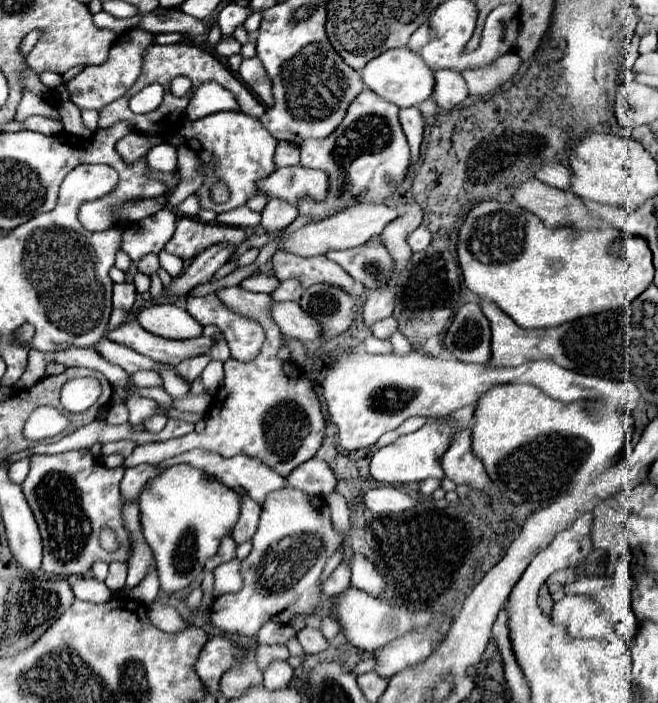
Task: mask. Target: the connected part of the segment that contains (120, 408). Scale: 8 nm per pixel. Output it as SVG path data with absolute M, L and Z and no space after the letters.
M113 404L109 408L109 412L105 414L105 420L113 425L125 424L127 422L127 406L125 404Z

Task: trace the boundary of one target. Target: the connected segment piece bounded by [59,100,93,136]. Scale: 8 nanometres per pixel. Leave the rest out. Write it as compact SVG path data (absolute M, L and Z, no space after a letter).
M61 102L59 104L59 114L65 126L65 132L71 134L79 134L79 136L93 136L93 130L89 130L83 120L81 120L81 110L77 110L77 106L73 106L73 102Z

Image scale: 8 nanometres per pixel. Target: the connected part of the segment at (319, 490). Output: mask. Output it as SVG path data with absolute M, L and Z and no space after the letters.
M311 458L305 464L297 466L289 474L287 482L289 486L311 496L329 496L337 486L337 478L333 470L323 460L317 458Z

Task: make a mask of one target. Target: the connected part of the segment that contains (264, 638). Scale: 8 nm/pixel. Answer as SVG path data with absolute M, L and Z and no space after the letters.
M267 622L257 632L257 642L259 644L287 644L295 636L297 636L297 630L293 626L277 624L277 622Z

